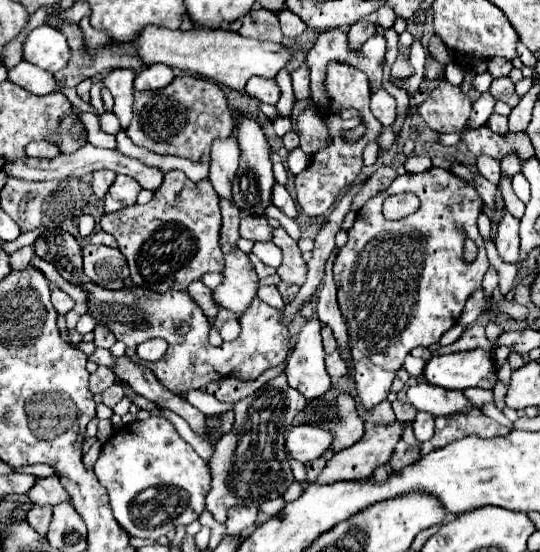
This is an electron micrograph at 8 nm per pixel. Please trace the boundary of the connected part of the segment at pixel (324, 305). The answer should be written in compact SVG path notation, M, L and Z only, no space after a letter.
M333 250L333 254L327 260L327 268L325 268L325 286L319 292L317 298L317 318L327 324L335 338L337 338L337 350L341 352L343 360L347 362L347 368L351 368L351 352L349 352L349 336L347 336L347 326L345 326L345 318L339 312L337 306L337 288L333 282L333 274L331 274L331 266L335 262L337 250Z

